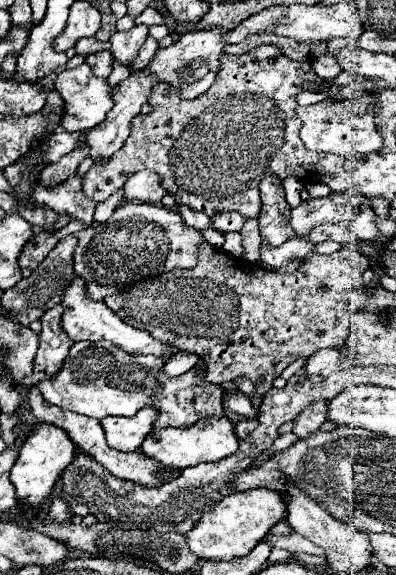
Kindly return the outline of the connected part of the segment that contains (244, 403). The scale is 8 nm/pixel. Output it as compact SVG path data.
M231 394L227 400L225 400L225 410L229 412L237 412L237 414L243 414L245 420L253 420L255 418L255 408L251 406L251 400L243 394Z

